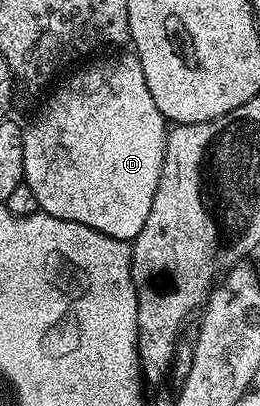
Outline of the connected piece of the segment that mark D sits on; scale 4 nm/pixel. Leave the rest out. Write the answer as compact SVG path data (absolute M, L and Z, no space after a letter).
M118 52L115 58L102 58L83 70L78 70L46 103L42 111L35 116L23 129L24 136L24 180L28 188L36 196L39 211L48 216L56 216L60 220L68 220L76 224L84 224L88 228L96 228L96 232L104 232L104 236L112 236L116 240L133 243L134 237L144 228L144 220L148 220L148 212L152 209L152 196L156 196L156 184L160 184L160 172L164 164L166 151L166 136L168 119L156 108L156 100L152 100L152 92L148 92L148 80L144 80L144 68L137 54L133 52Z

